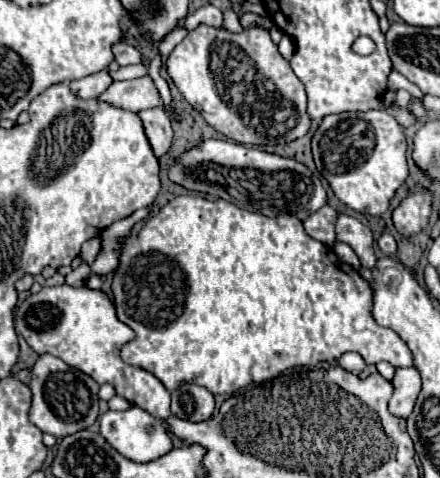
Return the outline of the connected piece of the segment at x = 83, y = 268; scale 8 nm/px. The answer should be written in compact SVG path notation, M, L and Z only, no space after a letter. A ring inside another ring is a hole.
M82 262L78 268L74 268L74 270L66 276L66 282L68 282L70 286L82 286L82 284L86 284L88 276L90 276L90 266L88 266L86 262Z

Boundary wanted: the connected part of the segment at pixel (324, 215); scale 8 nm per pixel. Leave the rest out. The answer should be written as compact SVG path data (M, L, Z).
M324 206L324 208L320 208L320 210L314 212L314 214L310 214L310 216L304 220L304 228L306 228L306 232L308 232L312 238L320 240L322 244L334 246L334 242L336 242L336 234L334 234L336 218L338 218L338 214L336 214L330 206Z

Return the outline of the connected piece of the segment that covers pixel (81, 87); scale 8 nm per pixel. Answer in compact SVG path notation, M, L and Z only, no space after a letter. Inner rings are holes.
M108 70L78 78L78 80L70 80L70 88L74 94L78 94L80 98L96 98L100 96L110 84L112 84L112 76Z

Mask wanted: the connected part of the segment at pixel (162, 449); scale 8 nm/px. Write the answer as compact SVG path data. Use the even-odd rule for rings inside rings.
M130 406L124 412L108 410L106 414L102 414L100 416L100 434L106 438L106 442L114 450L118 450L124 458L128 458L132 462L150 462L172 450L172 436L168 432L166 424L162 420L156 420L154 416L150 416L146 410L142 410L138 406Z

